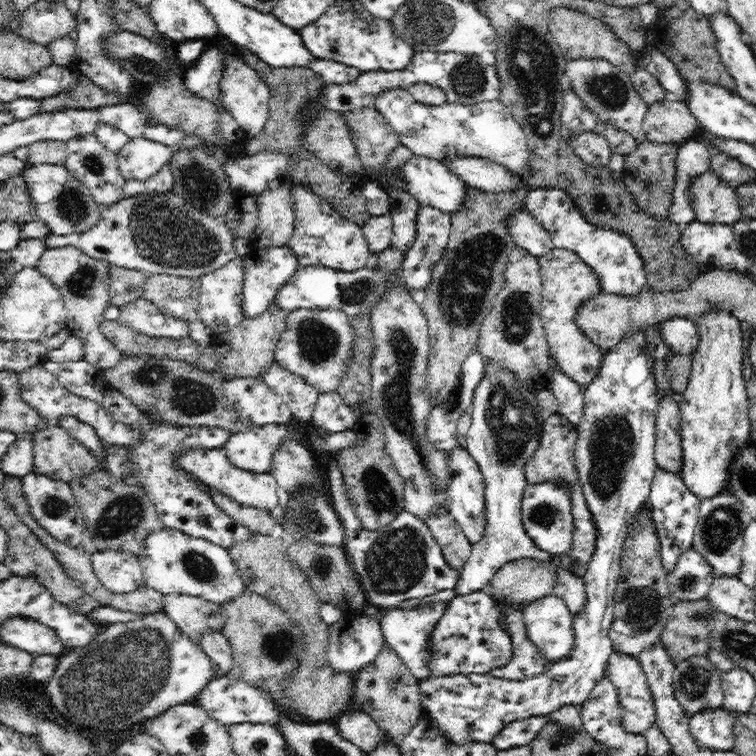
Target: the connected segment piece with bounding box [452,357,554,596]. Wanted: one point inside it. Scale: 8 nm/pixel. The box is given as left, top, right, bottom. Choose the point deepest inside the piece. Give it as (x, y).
(506, 421)

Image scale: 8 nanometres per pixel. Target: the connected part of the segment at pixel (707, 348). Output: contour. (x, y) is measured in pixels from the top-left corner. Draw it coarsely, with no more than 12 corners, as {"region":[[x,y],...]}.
{"region":[[741,320],[700,331],[679,403],[680,479],[725,492],[753,434]]}

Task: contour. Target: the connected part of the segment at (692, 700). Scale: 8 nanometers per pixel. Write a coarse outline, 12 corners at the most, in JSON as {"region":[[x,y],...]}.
{"region":[[706,655],[675,663],[676,700],[688,717],[723,706]]}

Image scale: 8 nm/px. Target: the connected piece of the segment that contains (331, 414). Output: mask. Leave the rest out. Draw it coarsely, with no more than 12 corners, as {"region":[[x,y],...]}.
{"region":[[337,392],[319,394],[312,421],[323,432],[352,430],[353,409]]}

